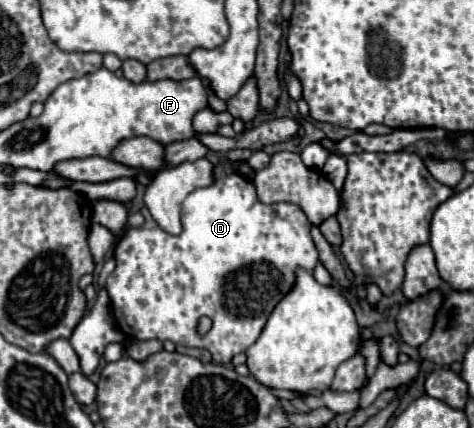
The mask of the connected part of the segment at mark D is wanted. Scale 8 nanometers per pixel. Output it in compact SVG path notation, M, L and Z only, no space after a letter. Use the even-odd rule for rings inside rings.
M227 174L219 180L215 180L215 184L207 186L207 188L199 188L195 192L189 194L187 202L185 202L185 212L183 212L183 232L179 236L173 236L173 234L167 234L163 228L159 228L159 224L153 220L153 216L149 214L147 208L141 208L141 214L145 218L145 224L141 228L129 228L125 232L125 236L119 240L119 244L115 246L115 270L113 274L107 278L107 292L109 292L109 298L111 298L111 308L113 308L113 314L115 314L115 320L117 320L117 326L119 330L123 330L125 336L133 336L133 338L139 338L139 340L151 340L151 338L157 338L161 342L165 340L171 340L175 344L183 344L183 346L195 346L195 348L205 348L211 352L213 356L213 362L217 364L227 364L231 362L231 358L237 354L237 352L245 352L263 332L263 326L269 318L269 314L273 312L273 308L291 292L291 288L295 286L295 278L297 278L297 270L303 268L303 270L313 270L317 266L317 248L313 244L313 238L311 238L311 232L309 232L309 220L307 216L301 212L299 206L295 204L287 204L287 202L277 202L277 204L261 204L257 200L257 194L255 194L255 186L241 174ZM201 316L209 316L213 320L213 326L211 330L203 336L197 332L197 326L199 326L199 318Z

